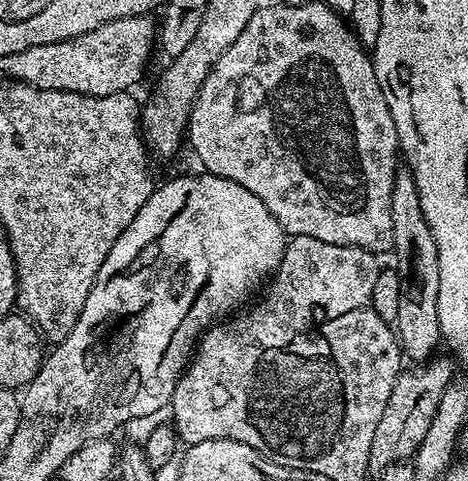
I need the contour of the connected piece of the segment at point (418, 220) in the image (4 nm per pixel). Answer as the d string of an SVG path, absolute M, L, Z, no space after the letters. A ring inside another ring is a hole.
M401 167L395 172L393 179L393 243L391 244L396 261L394 268L399 270L401 279L401 300L397 311L397 319L393 322L395 336L399 339L400 350L408 362L422 363L436 356L439 335L437 319L437 295L441 291L441 271L437 267L437 239L433 239L433 231L429 231L429 223L425 223L425 211L421 211L421 195L417 195L417 183L411 170Z

